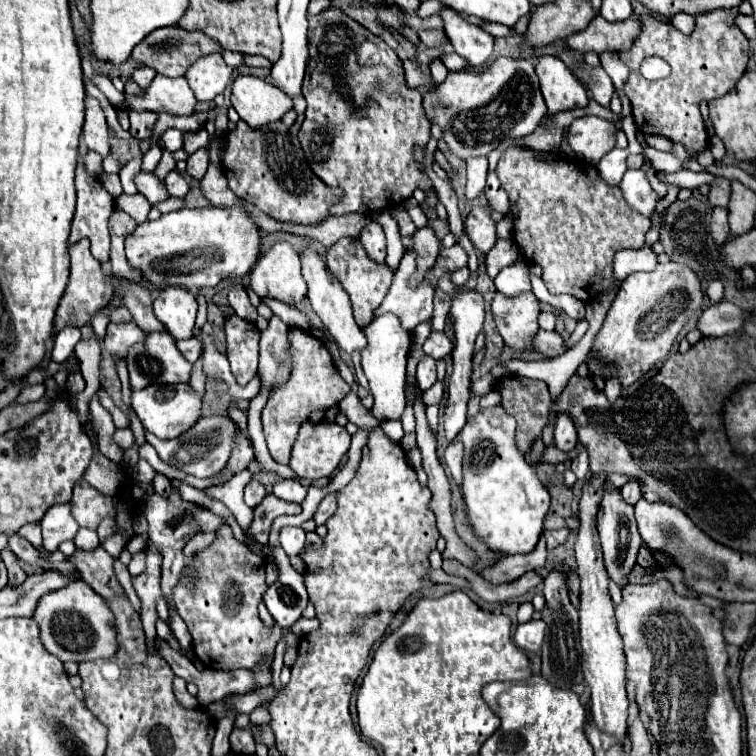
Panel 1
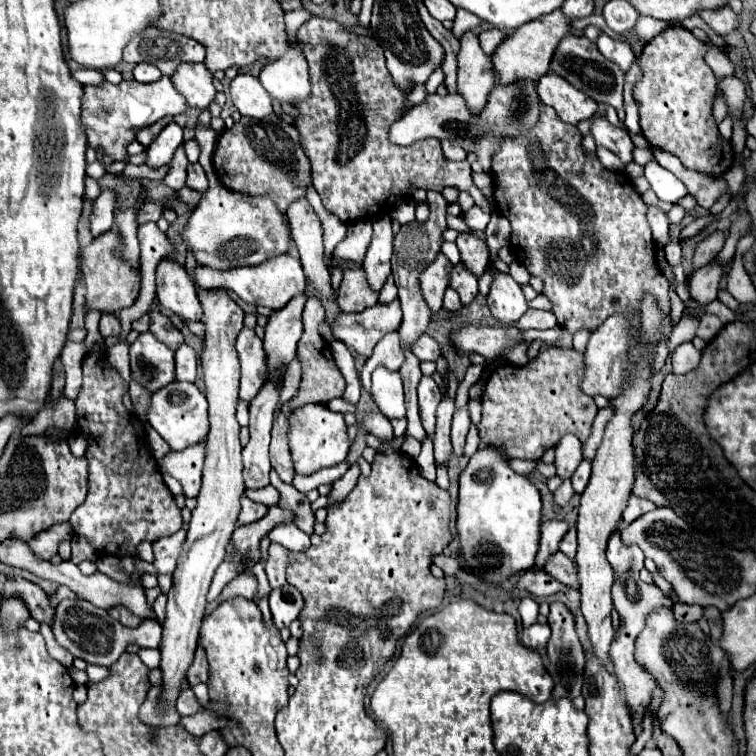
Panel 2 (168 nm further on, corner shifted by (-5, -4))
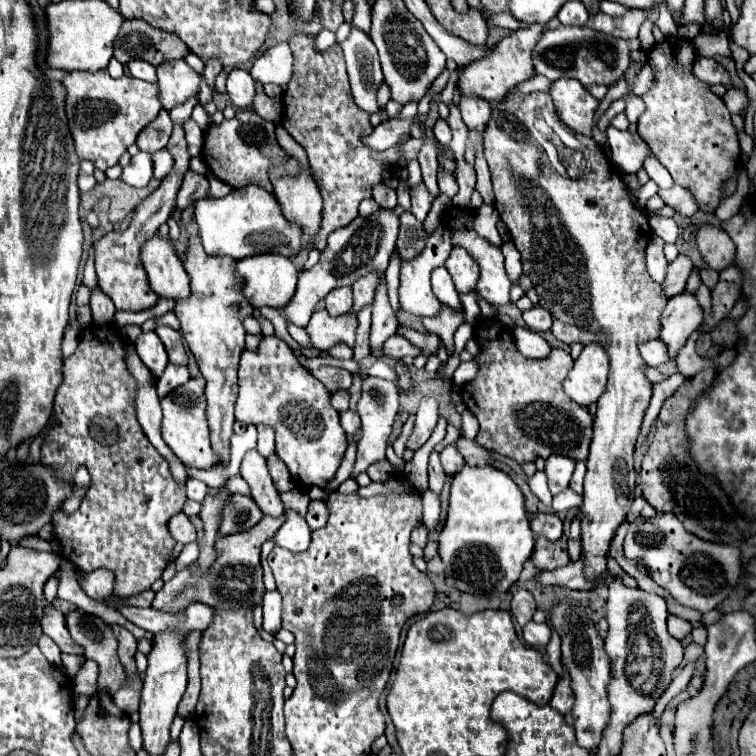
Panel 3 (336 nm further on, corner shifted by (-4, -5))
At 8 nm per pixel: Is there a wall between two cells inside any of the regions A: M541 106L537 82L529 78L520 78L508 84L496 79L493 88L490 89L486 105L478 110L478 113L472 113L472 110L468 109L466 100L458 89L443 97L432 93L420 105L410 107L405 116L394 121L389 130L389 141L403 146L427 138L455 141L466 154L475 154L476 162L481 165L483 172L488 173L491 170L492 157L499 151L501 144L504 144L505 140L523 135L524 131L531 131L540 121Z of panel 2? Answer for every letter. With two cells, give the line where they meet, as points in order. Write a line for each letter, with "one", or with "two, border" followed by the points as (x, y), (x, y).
A: one

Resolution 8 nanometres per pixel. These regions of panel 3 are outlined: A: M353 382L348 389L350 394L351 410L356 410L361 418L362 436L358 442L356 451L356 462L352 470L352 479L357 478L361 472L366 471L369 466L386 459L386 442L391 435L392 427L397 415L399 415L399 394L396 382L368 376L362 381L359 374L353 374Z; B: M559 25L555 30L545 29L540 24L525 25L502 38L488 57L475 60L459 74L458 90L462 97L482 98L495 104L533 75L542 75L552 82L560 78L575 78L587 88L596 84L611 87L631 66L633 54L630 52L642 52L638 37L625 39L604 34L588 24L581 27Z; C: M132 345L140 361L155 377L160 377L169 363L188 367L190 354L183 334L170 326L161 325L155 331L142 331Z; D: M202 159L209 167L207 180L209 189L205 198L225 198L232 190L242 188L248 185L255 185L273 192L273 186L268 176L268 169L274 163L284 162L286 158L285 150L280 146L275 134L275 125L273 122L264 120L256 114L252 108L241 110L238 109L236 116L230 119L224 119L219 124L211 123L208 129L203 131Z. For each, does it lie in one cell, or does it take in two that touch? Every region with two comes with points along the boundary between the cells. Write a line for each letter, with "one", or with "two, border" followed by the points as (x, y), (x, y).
A: two, border (362, 381), (360, 385), (361, 393), (355, 406), (357, 411)
B: two, border (544, 28), (531, 47), (530, 56), (533, 74)
C: two, border (155, 330), (163, 346), (169, 362)
D: two, border (210, 172), (222, 181), (234, 189)

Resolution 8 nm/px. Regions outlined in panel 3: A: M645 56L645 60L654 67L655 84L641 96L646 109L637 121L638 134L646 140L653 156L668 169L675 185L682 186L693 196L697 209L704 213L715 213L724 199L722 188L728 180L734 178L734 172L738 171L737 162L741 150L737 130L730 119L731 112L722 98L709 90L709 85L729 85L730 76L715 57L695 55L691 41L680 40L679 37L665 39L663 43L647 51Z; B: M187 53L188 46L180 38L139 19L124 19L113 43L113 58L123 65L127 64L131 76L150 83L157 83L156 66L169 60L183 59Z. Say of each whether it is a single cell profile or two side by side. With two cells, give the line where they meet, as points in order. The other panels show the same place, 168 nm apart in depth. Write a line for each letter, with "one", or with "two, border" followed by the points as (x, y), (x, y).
A: two, border (695, 55), (691, 61), (691, 73), (697, 79), (706, 81), (709, 84)
B: two, border (127, 64), (132, 59), (138, 58), (145, 59), (154, 67)

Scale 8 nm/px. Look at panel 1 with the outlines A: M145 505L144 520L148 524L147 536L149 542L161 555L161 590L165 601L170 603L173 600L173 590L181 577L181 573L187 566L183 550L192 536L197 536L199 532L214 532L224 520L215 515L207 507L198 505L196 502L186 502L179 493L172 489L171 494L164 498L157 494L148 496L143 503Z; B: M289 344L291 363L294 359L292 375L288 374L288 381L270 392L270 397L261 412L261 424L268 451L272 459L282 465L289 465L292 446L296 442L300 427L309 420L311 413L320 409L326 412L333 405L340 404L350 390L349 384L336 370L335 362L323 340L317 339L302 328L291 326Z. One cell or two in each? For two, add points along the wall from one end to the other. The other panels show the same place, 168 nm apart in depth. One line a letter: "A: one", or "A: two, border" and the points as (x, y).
A: one
B: one

